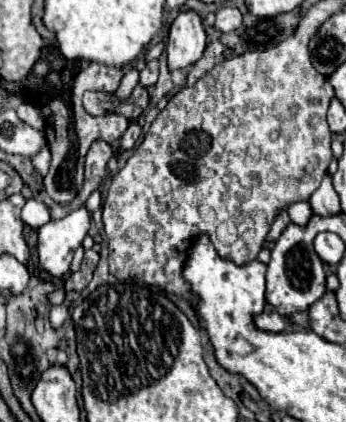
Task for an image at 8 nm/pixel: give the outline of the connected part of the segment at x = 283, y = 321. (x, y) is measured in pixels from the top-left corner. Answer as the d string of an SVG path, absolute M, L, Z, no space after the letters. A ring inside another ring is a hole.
M266 303L262 315L258 315L258 317L254 319L254 323L256 323L256 327L260 327L260 329L264 329L264 331L274 331L274 333L276 333L276 331L288 329L288 327L292 325L292 319L286 317L286 315L280 315L280 313L276 311L276 307L270 307L270 303Z

